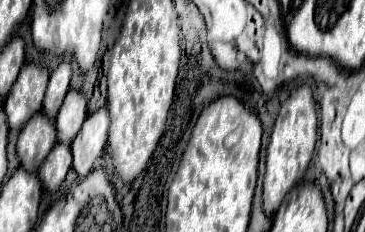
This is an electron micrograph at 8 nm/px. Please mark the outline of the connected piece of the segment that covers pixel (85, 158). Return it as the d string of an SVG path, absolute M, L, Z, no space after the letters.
M99 108L87 116L79 134L71 142L73 170L79 174L79 178L87 176L93 168L93 162L101 156L107 142L107 128L109 128L109 112L107 108Z

